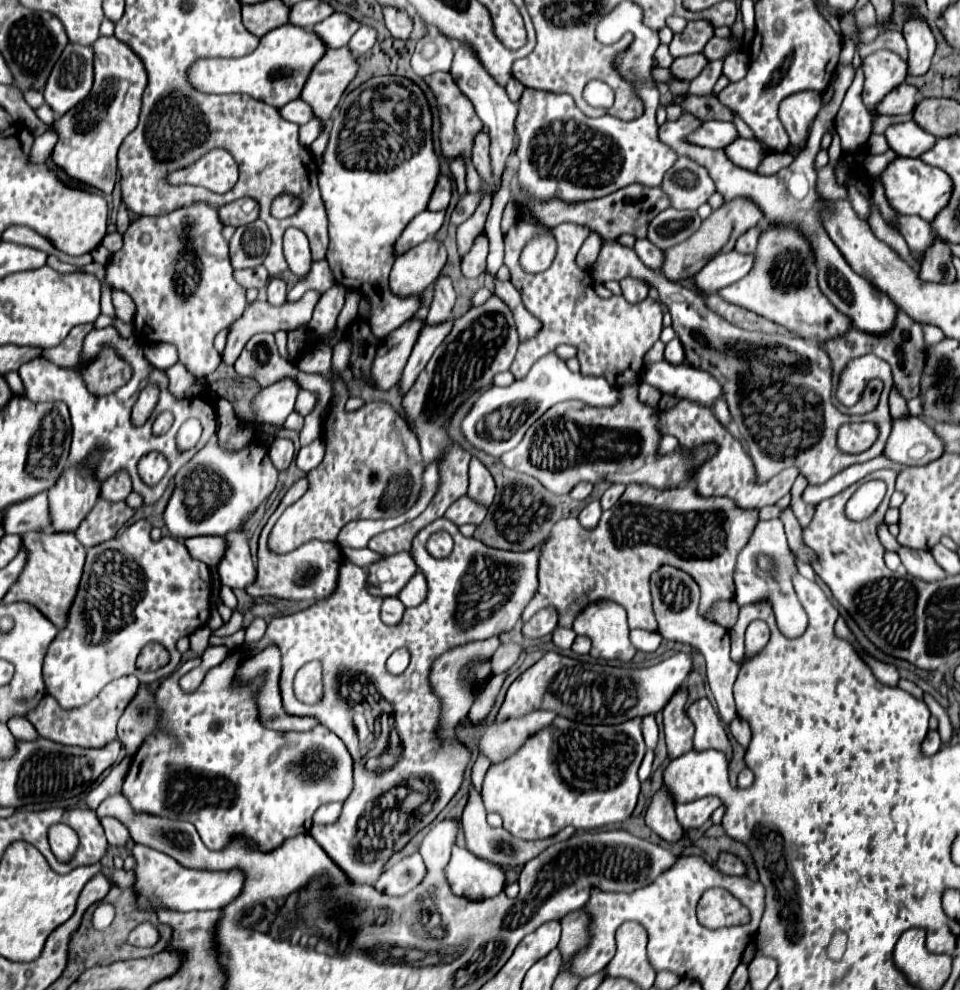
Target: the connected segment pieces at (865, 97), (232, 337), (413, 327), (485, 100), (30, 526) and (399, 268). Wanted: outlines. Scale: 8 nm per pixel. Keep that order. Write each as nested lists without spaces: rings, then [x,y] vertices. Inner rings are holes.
[[[878,51],[872,53],[864,59],[864,91],[862,91],[862,101],[872,115],[872,121],[876,121],[876,105],[892,91],[898,87],[906,75],[908,75],[908,65],[892,51]]]
[[[308,291],[300,301],[296,303],[284,303],[280,307],[272,307],[268,305],[266,301],[254,301],[252,305],[246,307],[244,315],[234,321],[230,325],[230,333],[228,333],[228,343],[226,343],[226,349],[222,351],[222,361],[226,365],[234,365],[234,361],[238,359],[242,347],[246,345],[246,341],[254,335],[254,333],[260,333],[260,331],[266,331],[266,333],[276,333],[276,331],[294,331],[294,327],[304,327],[304,323],[310,321],[310,315],[314,311],[314,305],[318,303],[320,295],[316,291]]]
[[[410,319],[382,341],[384,347],[382,349],[378,347],[378,353],[372,365],[372,379],[378,389],[390,389],[398,383],[402,375],[402,367],[406,365],[406,359],[410,357],[410,351],[418,341],[422,327],[424,327],[424,321]]]
[[[458,43],[456,51],[454,51],[454,61],[452,61],[452,69],[450,69],[456,85],[460,87],[460,91],[472,101],[474,111],[478,113],[480,121],[484,123],[484,127],[488,127],[490,131],[490,165],[492,165],[492,175],[494,181],[500,181],[500,173],[504,171],[504,163],[514,147],[514,119],[516,119],[516,103],[512,103],[508,99],[508,93],[504,87],[500,87],[498,83],[494,83],[494,77],[486,73],[486,69],[482,67],[476,51],[472,51],[472,47],[468,43]]]
[[[38,493],[34,499],[26,499],[22,503],[14,503],[4,511],[4,533],[30,533],[36,529],[48,531],[48,499],[46,493]]]
[[[428,239],[402,253],[390,273],[390,289],[396,295],[420,295],[438,279],[446,265],[446,249],[440,241]]]

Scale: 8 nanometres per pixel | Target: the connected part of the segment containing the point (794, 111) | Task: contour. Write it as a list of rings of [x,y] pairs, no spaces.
[[[802,91],[798,95],[786,97],[780,103],[780,121],[790,137],[790,147],[802,147],[808,139],[808,131],[812,121],[816,119],[822,107],[822,99],[818,91]]]

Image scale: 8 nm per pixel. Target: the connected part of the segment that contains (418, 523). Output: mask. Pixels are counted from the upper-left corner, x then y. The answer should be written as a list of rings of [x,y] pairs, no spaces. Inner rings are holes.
[[[490,297],[486,303],[482,303],[478,307],[470,307],[460,319],[454,321],[452,331],[440,343],[440,347],[434,351],[426,369],[420,373],[414,387],[402,399],[404,419],[410,423],[412,431],[416,433],[416,437],[420,441],[420,455],[422,455],[424,465],[428,467],[430,463],[438,463],[438,473],[440,473],[438,491],[424,513],[420,513],[416,519],[392,529],[392,531],[376,535],[374,539],[370,539],[368,549],[376,551],[384,557],[400,553],[400,551],[410,551],[410,543],[412,543],[414,535],[422,527],[432,523],[434,519],[442,517],[444,511],[458,497],[467,494],[470,453],[466,449],[462,449],[462,445],[456,443],[448,435],[450,421],[464,401],[468,401],[478,389],[490,387],[492,379],[498,373],[510,369],[516,349],[518,349],[518,333],[514,327],[512,311],[498,297]]]

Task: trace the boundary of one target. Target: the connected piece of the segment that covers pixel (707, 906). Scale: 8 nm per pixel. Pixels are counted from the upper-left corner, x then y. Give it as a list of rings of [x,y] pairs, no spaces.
[[[714,887],[702,895],[696,913],[700,924],[712,930],[745,925],[750,921],[746,907],[720,887]]]

